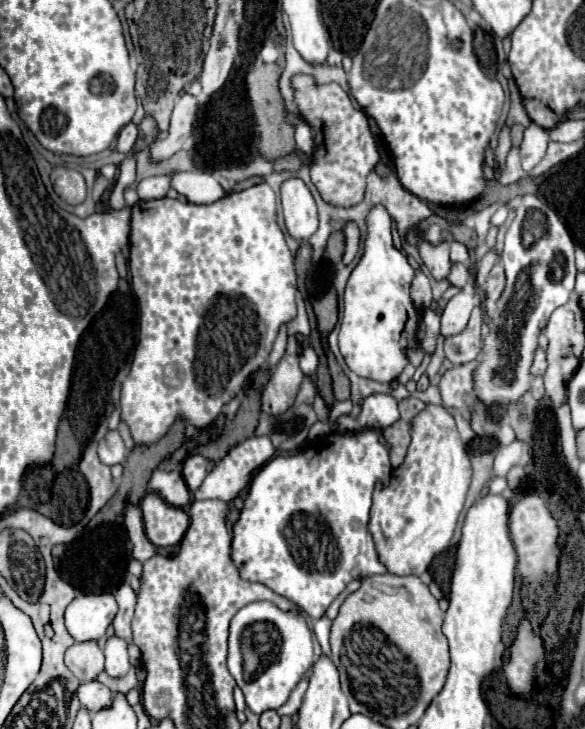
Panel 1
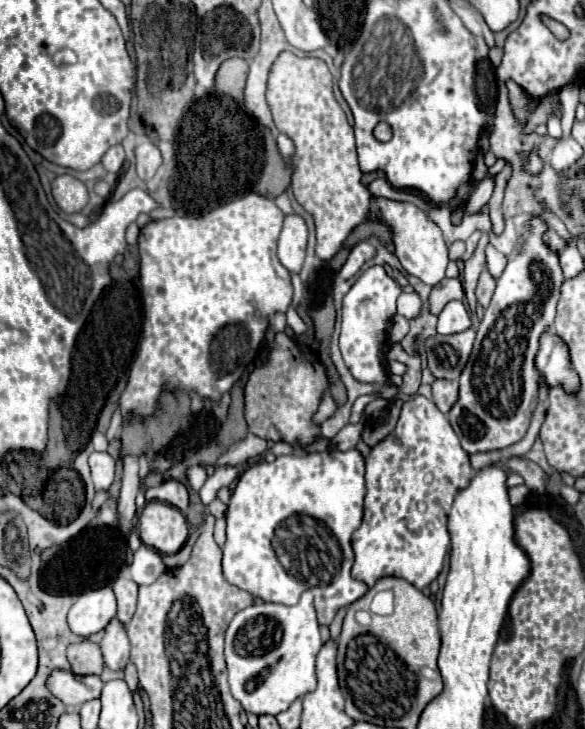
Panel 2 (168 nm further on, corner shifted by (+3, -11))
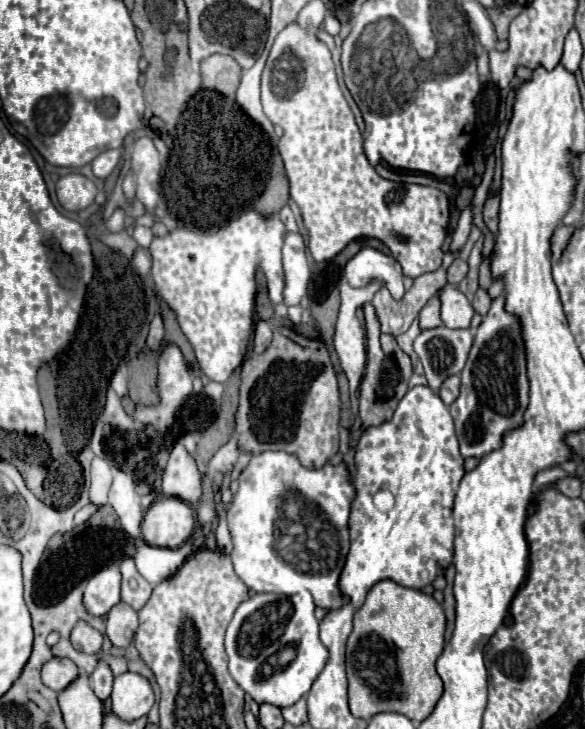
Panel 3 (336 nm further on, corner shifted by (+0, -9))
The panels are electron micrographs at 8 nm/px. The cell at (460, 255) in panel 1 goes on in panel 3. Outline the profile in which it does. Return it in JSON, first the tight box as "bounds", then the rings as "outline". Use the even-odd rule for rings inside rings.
{"bounds":[448,258,468,284],"outline":[[[454,258],[454,262],[448,268],[448,282],[458,284],[468,274],[468,264],[462,258]]]}

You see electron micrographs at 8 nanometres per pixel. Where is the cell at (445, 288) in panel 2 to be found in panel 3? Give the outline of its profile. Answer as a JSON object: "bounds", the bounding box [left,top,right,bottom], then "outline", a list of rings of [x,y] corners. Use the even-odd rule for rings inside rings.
{"bounds":[418,296,442,330],"outline":[[[436,296],[430,298],[428,304],[420,310],[418,320],[420,320],[420,330],[442,326],[442,320],[440,320],[440,300]]]}

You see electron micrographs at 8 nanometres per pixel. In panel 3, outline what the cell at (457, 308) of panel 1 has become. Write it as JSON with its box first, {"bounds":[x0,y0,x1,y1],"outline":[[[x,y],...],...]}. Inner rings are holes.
{"bounds":[438,284,474,328],"outline":[[[446,284],[438,290],[442,304],[442,322],[448,328],[468,328],[474,316],[474,308],[468,298],[452,284]]]}

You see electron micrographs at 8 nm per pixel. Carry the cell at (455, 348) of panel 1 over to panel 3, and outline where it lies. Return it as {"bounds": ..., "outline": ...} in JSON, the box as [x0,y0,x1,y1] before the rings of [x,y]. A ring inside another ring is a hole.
{"bounds":[414,326,472,394],"outline":[[[446,326],[422,330],[414,340],[414,352],[424,366],[424,376],[434,394],[438,394],[448,376],[460,374],[468,350],[472,348],[472,340],[470,330],[450,330]]]}

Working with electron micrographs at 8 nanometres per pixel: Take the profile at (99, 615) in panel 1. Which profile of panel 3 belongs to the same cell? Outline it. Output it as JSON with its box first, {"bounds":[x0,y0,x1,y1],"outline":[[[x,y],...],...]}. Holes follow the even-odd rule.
{"bounds":[84,564,120,616],"outline":[[[110,564],[98,570],[84,588],[84,606],[94,616],[106,616],[108,610],[120,602],[120,568]]]}

